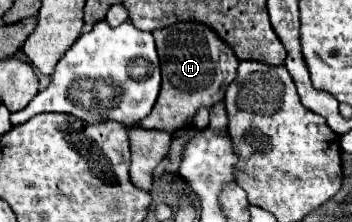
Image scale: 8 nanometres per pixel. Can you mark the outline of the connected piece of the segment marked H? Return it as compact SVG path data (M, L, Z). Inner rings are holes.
M180 22L172 28L162 28L154 32L160 68L162 68L162 88L152 112L138 124L146 130L164 130L168 134L192 122L198 108L210 108L212 104L224 100L228 84L236 78L238 60L232 50L204 24Z

